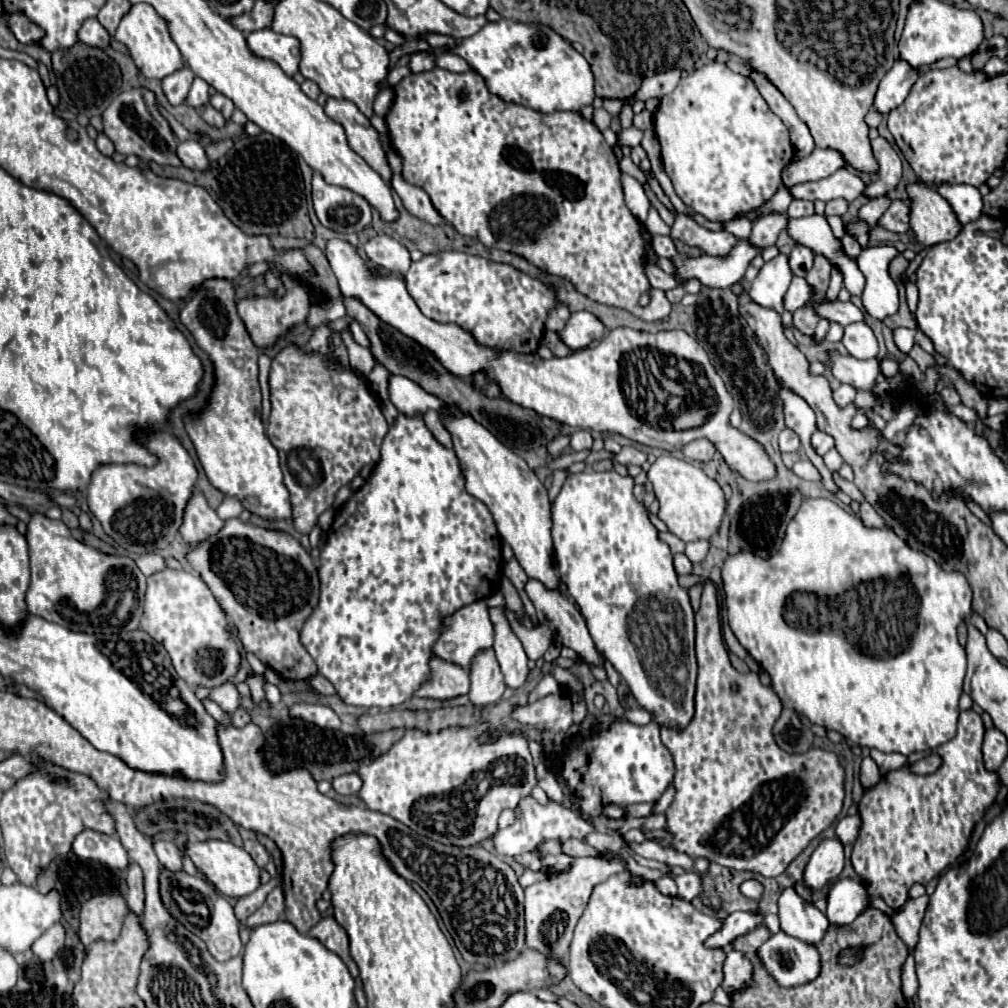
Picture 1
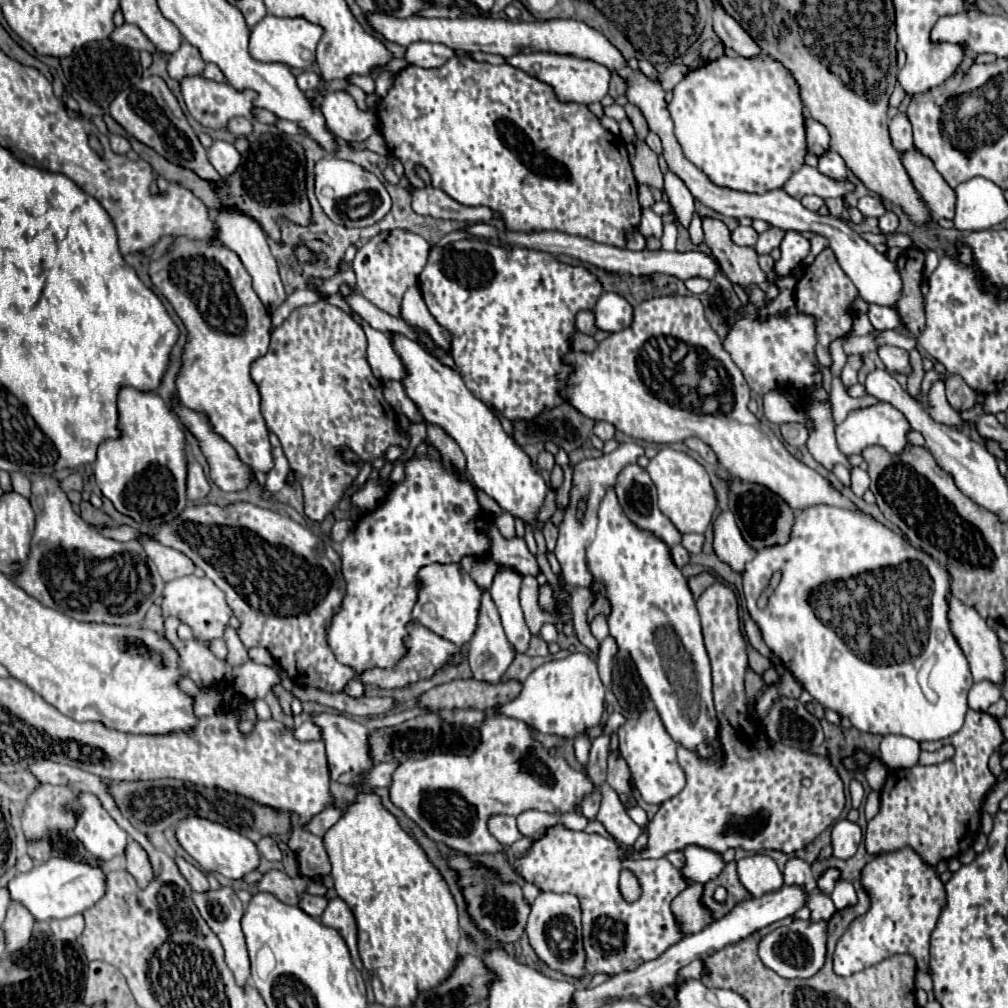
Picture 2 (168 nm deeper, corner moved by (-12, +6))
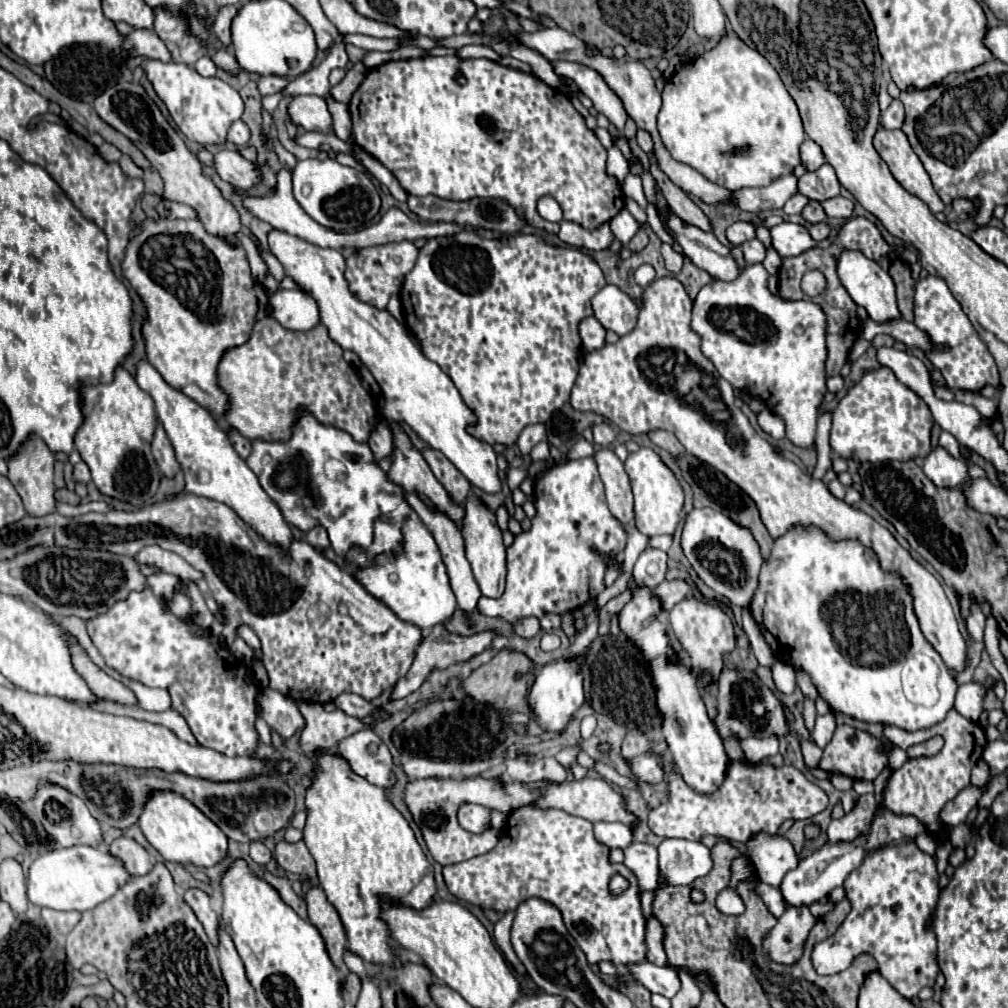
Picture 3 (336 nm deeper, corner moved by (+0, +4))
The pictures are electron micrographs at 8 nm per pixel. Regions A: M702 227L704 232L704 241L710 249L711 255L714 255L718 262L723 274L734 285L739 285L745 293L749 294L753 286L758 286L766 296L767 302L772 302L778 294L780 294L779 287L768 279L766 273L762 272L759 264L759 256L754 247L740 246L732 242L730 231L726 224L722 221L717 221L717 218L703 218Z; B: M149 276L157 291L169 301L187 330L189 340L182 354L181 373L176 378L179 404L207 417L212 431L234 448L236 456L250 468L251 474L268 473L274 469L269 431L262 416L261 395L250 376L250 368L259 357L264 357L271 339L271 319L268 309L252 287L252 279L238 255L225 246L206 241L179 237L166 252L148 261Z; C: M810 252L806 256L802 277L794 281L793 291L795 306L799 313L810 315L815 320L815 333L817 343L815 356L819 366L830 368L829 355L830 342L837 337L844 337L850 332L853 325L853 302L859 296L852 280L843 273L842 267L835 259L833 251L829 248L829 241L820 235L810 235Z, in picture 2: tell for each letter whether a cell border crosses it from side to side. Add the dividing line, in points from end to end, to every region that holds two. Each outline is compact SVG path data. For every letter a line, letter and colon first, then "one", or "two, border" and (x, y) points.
A: one
B: one
C: two, border (828, 248), (825, 248), (805, 266)

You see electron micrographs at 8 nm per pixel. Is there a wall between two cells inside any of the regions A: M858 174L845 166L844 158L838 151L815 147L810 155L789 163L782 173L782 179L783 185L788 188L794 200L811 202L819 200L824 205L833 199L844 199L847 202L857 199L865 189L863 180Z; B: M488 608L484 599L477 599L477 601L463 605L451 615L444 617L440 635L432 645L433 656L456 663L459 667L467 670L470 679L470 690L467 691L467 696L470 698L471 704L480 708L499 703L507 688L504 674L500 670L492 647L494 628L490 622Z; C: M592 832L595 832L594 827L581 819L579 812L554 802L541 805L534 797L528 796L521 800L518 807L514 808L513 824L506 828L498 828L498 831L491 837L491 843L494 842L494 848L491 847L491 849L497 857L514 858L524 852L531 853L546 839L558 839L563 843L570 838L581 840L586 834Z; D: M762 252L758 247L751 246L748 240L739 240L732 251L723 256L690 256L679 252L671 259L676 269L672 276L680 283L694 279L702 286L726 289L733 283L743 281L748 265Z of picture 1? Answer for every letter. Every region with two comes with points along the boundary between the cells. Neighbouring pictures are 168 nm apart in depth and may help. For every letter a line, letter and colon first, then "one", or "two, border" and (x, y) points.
A: two, border (844, 166), (841, 166), (824, 178), (807, 179), (786, 187)
B: two, border (491, 647), (480, 650), (470, 660), (467, 669)
C: one
D: one

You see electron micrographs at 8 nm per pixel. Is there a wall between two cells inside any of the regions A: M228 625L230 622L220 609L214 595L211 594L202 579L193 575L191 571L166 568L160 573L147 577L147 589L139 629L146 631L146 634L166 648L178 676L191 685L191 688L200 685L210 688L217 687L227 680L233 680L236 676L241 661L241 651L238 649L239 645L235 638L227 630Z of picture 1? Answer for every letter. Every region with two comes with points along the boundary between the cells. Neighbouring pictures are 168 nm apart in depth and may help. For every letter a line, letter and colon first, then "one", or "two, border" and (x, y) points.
A: one

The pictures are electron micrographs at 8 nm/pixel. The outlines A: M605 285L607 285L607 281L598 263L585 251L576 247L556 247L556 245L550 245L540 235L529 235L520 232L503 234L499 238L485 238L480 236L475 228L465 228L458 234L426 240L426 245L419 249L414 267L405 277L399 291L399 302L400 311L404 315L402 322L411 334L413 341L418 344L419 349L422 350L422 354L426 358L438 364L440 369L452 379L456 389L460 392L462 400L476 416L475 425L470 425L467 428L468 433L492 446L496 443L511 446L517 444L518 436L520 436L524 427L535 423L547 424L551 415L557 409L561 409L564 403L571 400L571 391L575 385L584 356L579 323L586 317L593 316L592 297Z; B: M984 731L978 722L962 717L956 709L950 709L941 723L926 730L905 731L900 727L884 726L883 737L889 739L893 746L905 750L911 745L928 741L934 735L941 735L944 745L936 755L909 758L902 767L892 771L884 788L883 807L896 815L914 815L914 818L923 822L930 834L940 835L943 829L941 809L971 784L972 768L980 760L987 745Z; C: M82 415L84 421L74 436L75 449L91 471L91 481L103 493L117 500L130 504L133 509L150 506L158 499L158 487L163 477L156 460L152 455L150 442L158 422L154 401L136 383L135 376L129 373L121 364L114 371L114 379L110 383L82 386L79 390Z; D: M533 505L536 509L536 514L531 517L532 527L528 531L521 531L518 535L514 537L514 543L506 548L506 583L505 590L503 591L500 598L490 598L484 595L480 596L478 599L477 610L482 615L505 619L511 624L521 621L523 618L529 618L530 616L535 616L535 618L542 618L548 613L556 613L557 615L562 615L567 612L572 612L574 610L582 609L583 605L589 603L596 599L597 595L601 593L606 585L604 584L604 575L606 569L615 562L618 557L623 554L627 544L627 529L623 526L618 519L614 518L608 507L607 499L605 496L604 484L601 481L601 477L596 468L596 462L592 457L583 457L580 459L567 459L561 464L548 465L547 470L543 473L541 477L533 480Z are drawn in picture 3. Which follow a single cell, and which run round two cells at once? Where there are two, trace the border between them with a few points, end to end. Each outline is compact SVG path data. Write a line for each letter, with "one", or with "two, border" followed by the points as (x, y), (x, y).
A: one
B: one
C: one
D: one

